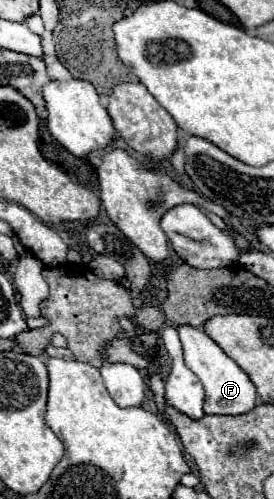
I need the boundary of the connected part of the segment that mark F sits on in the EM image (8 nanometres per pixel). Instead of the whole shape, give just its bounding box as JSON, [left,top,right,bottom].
[178,324,256,414]

